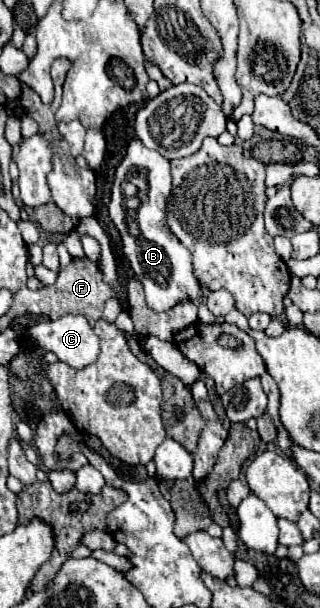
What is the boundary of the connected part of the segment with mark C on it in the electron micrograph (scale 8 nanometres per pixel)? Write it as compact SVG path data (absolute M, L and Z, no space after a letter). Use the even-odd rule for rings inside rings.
M64 315L56 321L42 321L34 327L28 327L28 335L46 351L52 351L62 363L82 369L98 359L100 347L98 347L98 337L94 329L88 325L88 321L82 315Z

